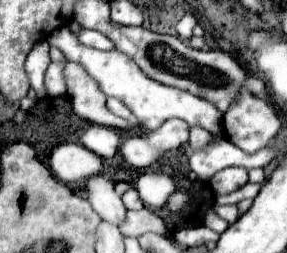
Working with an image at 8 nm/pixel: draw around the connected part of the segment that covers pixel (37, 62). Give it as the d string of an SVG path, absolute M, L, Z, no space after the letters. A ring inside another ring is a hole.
M38 41L32 51L28 53L28 59L26 59L26 73L28 73L28 79L30 79L30 85L36 89L36 97L42 99L46 97L46 91L44 91L44 73L50 65L50 55L48 55L48 41Z

